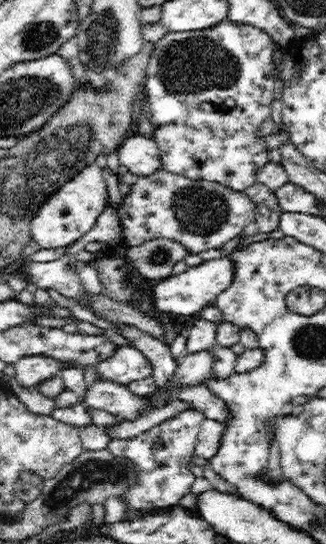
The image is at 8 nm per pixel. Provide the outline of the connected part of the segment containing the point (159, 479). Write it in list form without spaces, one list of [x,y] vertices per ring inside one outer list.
[[[191,409],[139,435],[109,441],[109,454],[123,457],[136,467],[135,483],[128,487],[123,497],[127,501],[127,521],[133,522],[137,517],[151,513],[153,509],[169,509],[169,505],[179,505],[179,501],[191,493],[191,487],[197,477],[187,465],[195,455],[195,445],[198,443],[199,431],[205,419],[206,415]]]

